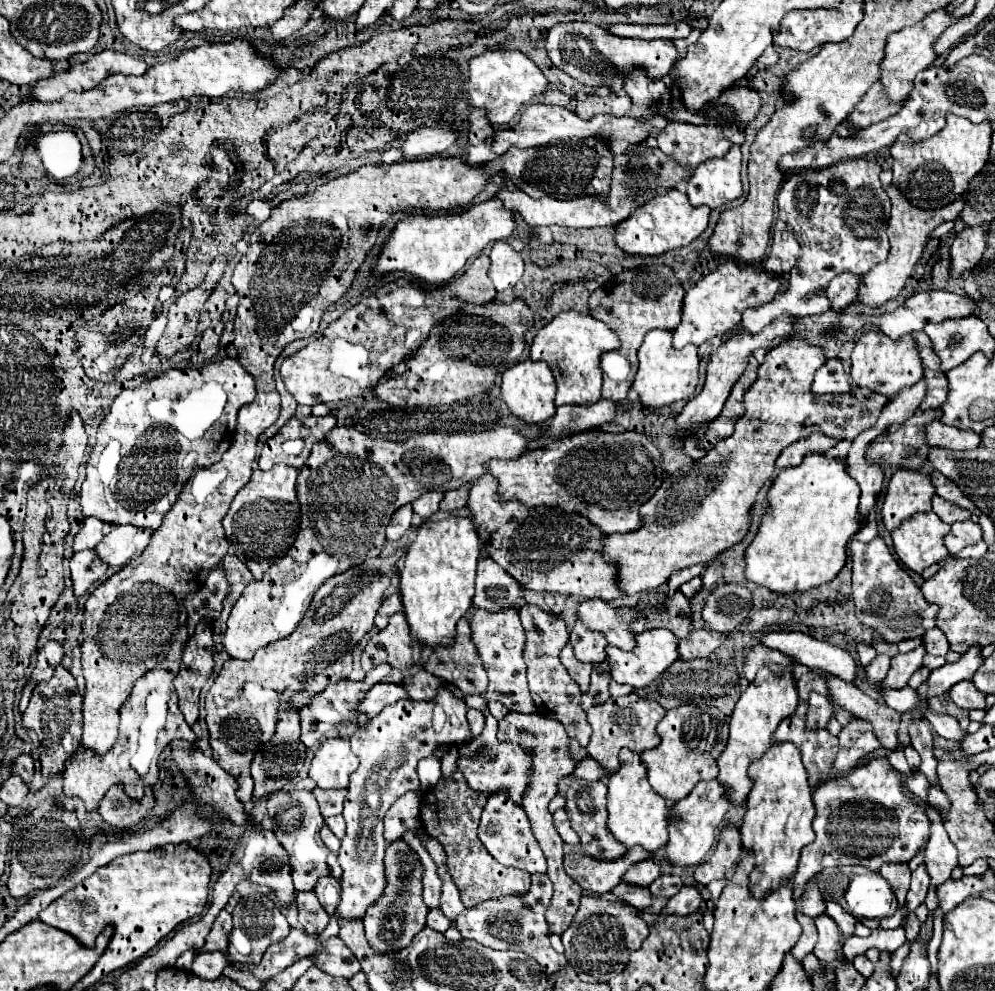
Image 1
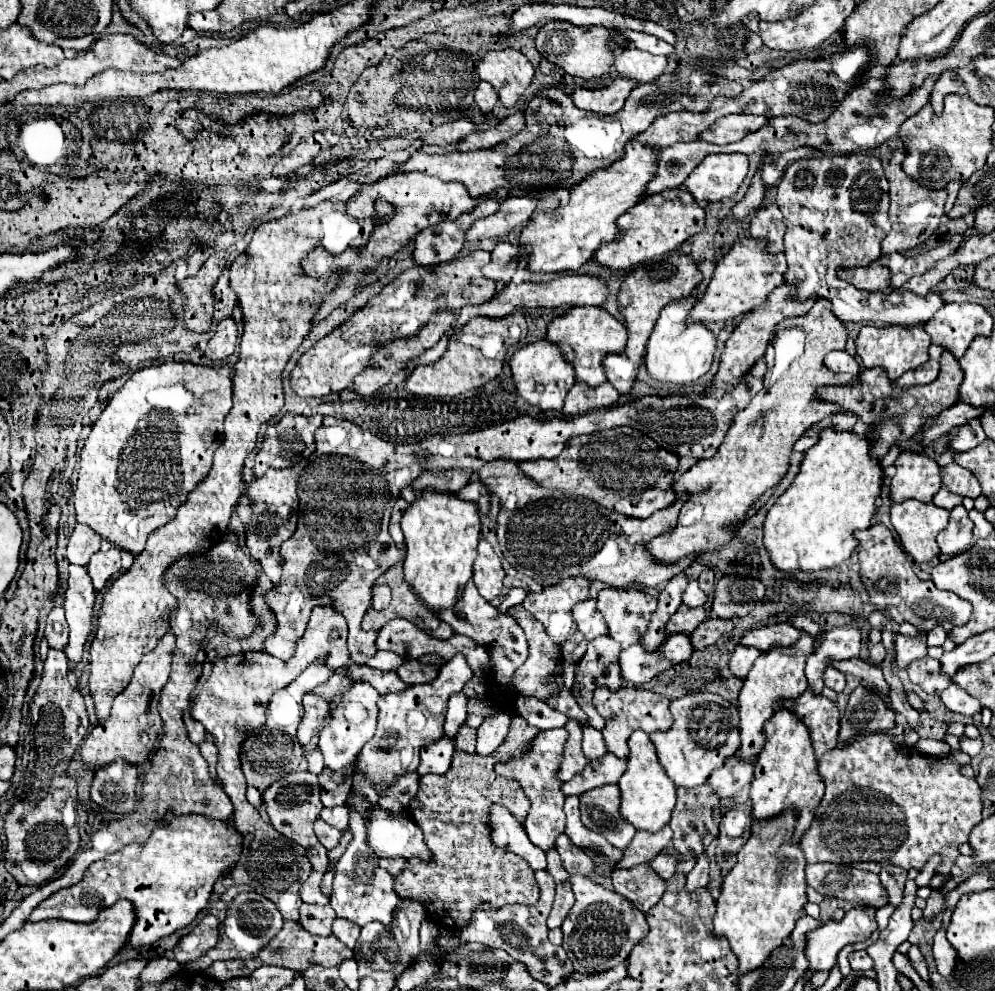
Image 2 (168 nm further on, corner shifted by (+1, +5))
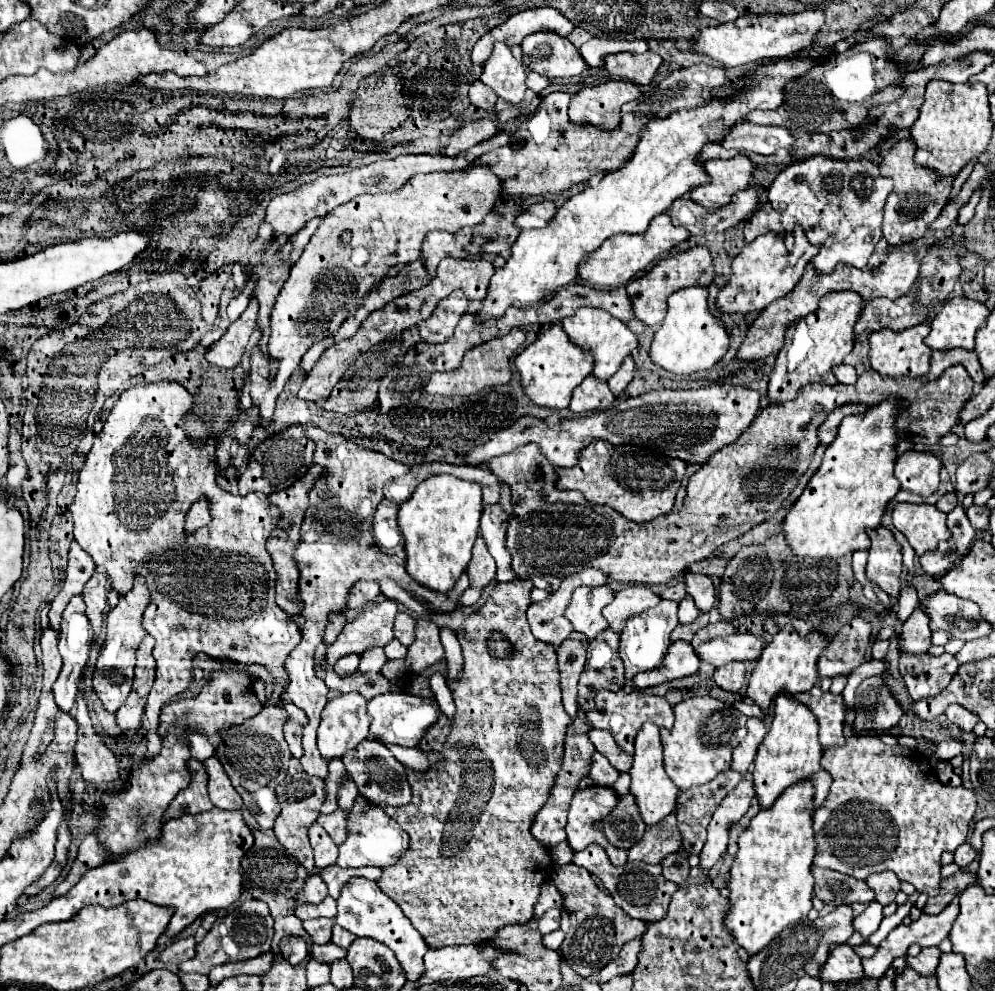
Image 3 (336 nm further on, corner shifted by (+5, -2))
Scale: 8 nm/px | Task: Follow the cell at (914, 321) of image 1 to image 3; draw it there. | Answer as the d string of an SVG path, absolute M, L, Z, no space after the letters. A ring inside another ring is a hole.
M814 155L810 159L788 165L772 181L768 189L768 201L780 213L784 229L802 227L806 239L820 249L820 253L810 261L810 265L818 273L830 273L834 271L838 261L858 269L866 267L870 255L875 252L876 243L882 237L882 207L890 191L892 191L892 179L882 177L878 165L868 159L840 161L840 159L826 159L824 155Z

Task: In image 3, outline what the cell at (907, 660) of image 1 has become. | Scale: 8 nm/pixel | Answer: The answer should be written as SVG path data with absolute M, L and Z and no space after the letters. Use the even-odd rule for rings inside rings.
M918 607L908 621L902 627L902 633L898 635L900 641L900 651L902 653L910 653L910 655L920 655L926 653L930 647L930 629L928 629L928 615Z

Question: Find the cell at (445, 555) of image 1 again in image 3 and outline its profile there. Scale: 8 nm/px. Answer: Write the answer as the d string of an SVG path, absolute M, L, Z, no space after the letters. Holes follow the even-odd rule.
M436 475L416 487L412 497L400 505L398 527L404 535L406 571L422 587L448 593L466 571L472 545L478 537L482 515L482 489L478 483L460 481L452 475Z

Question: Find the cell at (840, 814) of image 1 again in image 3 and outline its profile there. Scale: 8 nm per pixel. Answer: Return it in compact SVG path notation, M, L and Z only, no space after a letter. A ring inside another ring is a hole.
M878 735L846 737L842 747L824 751L820 765L832 775L832 787L822 807L814 813L814 865L846 873L854 879L868 879L872 873L894 871L900 881L908 881L916 891L934 897L940 883L940 855L944 851L956 851L970 831L970 821L976 811L974 793L966 787L940 783L928 759L924 765L922 753L902 745L884 745Z

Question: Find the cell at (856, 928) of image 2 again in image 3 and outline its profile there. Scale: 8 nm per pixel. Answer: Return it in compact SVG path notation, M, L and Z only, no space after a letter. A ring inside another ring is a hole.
M878 901L870 903L864 913L854 917L854 931L860 933L864 939L868 939L872 933L878 931L878 925L882 921L882 905Z

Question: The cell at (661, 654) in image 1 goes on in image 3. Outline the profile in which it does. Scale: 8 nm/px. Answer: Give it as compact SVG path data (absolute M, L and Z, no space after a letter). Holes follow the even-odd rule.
M674 641L662 661L660 667L644 671L634 675L632 685L636 689L646 689L646 687L654 687L678 677L686 677L698 671L700 665L700 657L694 653L692 645L686 641Z

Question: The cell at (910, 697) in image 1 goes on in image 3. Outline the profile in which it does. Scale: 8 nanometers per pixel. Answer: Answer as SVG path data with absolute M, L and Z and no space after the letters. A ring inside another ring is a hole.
M746 633L746 635L728 635L710 639L710 643L702 643L702 647L698 647L696 653L714 667L720 667L730 661L758 659L764 647L766 647L764 637Z

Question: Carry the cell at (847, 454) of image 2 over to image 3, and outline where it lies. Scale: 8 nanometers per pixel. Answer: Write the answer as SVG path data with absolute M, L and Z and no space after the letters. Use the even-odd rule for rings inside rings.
M886 399L874 407L870 407L866 413L856 417L842 419L836 439L826 447L822 463L818 471L808 481L802 495L796 499L796 503L788 509L782 531L786 537L788 547L798 557L816 557L816 559L836 559L844 557L854 551L866 551L870 547L870 539L866 535L866 529L874 529L880 525L880 519L884 515L884 509L888 501L898 493L898 479L894 479L894 447L898 443L894 419L902 405L898 399Z

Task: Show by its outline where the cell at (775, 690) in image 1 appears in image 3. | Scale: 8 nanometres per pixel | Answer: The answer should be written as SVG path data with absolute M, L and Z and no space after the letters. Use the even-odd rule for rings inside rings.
M784 627L782 631L778 631L772 641L768 643L768 647L762 651L752 675L750 675L750 683L746 689L746 697L756 703L762 711L768 711L772 699L780 693L804 693L810 691L816 683L818 683L818 675L816 675L816 659L822 653L822 649L826 647L826 641L820 639L818 631L812 629L808 637L800 639L798 633L794 631L794 627Z

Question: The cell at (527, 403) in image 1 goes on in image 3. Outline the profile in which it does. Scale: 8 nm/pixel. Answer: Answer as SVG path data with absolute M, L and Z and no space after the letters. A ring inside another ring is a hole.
M552 325L548 331L544 331L534 343L530 343L516 359L514 365L520 373L522 389L526 397L540 405L550 409L566 409L570 401L570 393L574 387L578 387L592 371L592 359L590 355L582 355L578 347L574 347L560 325Z

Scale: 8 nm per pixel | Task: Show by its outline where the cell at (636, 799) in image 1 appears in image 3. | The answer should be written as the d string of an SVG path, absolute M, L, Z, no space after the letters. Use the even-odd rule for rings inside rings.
M650 721L644 723L644 727L638 731L636 739L634 739L634 755L632 755L632 767L630 767L630 793L636 799L636 805L640 809L640 817L644 819L644 823L656 825L658 821L662 821L664 817L668 817L674 811L674 799L678 797L678 787L674 787L674 783L670 781L670 777L664 773L662 767L662 743L660 743L660 733L658 727Z

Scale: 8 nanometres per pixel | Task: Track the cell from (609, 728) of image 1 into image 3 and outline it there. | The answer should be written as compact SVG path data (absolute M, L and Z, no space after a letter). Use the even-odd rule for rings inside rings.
M598 691L596 695L596 709L586 713L588 715L588 721L594 729L606 729L614 735L618 747L622 751L626 751L628 755L634 753L634 735L640 731L640 727L646 723L646 721L652 721L654 725L658 727L666 727L670 729L672 723L674 723L674 715L672 715L672 707L666 699L662 697L654 697L654 695L644 695L640 691L632 691L632 693L626 693L626 691L618 691L618 693L610 693L610 691Z

